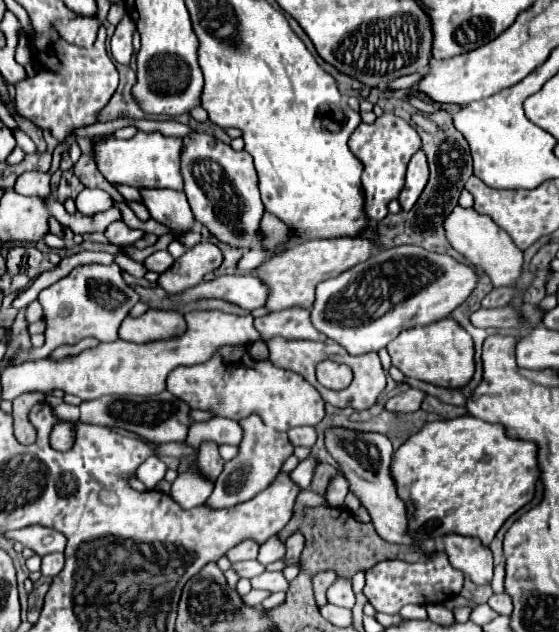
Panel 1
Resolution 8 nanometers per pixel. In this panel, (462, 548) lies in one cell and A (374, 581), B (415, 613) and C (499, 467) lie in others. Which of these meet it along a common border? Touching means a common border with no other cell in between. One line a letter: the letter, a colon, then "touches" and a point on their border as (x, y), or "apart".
A: touches (451, 563)
B: apart
C: touches (466, 536)

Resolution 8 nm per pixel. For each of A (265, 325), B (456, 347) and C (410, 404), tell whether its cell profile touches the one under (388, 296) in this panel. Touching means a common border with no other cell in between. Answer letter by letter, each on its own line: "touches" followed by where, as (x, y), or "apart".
A: touches (315, 326)
B: touches (416, 327)
C: apart

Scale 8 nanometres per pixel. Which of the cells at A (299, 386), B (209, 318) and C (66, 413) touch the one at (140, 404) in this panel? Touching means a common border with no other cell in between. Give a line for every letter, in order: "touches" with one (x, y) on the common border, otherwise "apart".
A: touches (179, 398)
B: touches (124, 394)
C: touches (78, 413)

